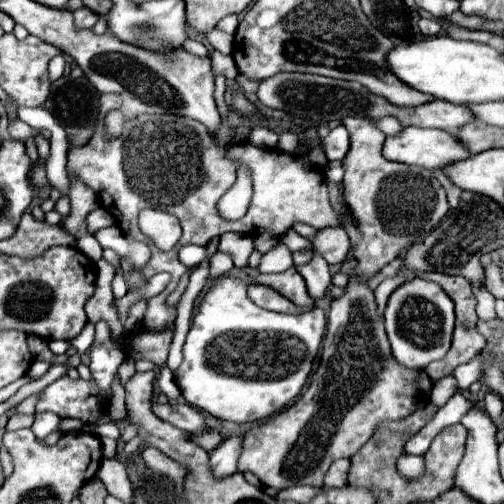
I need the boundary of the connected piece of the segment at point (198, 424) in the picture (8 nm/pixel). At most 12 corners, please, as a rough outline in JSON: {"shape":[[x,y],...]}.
{"shape":[[154,404],[160,420],[188,434],[208,430],[204,414],[190,404]]}

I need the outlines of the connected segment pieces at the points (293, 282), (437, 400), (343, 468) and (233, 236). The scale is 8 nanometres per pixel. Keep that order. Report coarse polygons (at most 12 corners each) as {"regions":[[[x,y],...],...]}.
{"regions":[[[290,268],[254,282],[278,290],[296,306],[314,306],[304,278]],[[456,378],[434,382],[430,400],[440,408],[458,392]],[[350,460],[330,466],[324,486],[340,488],[348,482]],[[226,232],[218,250],[230,252],[234,266],[248,265],[254,244],[248,234]]]}

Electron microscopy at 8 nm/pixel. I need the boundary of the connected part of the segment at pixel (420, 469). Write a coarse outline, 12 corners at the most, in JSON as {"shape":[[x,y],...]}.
{"shape":[[402,456],[398,472],[408,478],[424,474],[422,456]]}

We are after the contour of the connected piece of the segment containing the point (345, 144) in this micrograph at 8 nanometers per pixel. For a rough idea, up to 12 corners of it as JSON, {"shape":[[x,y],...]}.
{"shape":[[342,124],[330,130],[320,144],[328,160],[342,160],[350,138]]}

